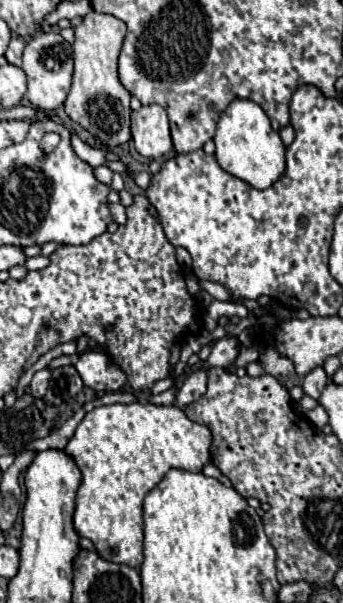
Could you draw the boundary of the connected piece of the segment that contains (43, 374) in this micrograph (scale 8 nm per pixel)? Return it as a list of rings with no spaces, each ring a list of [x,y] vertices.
[[[42,368],[34,374],[32,382],[30,382],[30,388],[32,388],[32,396],[34,398],[44,398],[46,394],[46,388],[48,388],[48,380],[50,380],[50,368]]]

